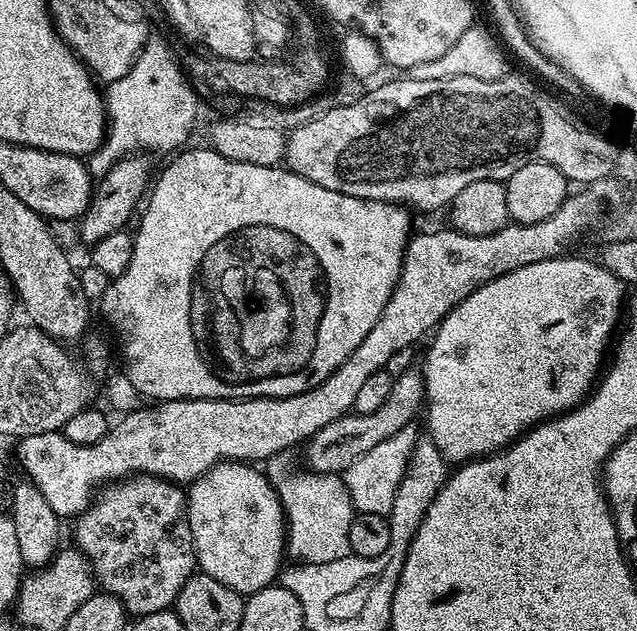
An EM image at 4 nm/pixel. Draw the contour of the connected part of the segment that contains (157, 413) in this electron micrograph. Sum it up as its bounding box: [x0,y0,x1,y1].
[16,179,621,519]

